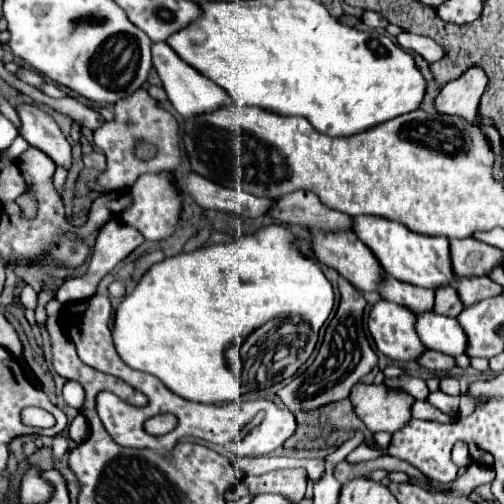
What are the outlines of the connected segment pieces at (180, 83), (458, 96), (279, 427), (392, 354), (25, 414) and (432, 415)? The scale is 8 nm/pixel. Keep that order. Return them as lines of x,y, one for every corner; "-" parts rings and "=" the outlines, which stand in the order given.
166,42
152,44
152,64
154,64
154,68
156,68
156,72
162,80
162,86
166,88
168,100
172,102
176,112
182,114
184,118
194,118
198,114
208,114
208,112
218,110
220,106
232,104
232,98
226,90
222,90
218,84
210,82
210,78
202,76
198,70
194,70
190,64
186,64
182,58
178,58
176,52
=
472,66
460,78
448,82
436,98
436,108
442,114
466,116
466,120
476,120
476,110
480,96
486,88
488,76
480,66
=
260,400
260,404
264,410
262,422
250,428
250,432
242,438
242,442
246,440
246,456
260,456
276,450
286,444
296,428
294,414
270,400
=
388,300
378,302
370,310
368,330
376,348
392,360
416,362
426,352
416,332
416,316
400,304
390,304
=
37,407
22,410
21,418
27,426
38,428
50,428
55,424
55,419
50,413
=
416,400
412,406
412,418
420,418
420,420
434,420
440,424
452,424
456,416
448,416
444,412
440,412
438,408
434,408
430,402
422,402

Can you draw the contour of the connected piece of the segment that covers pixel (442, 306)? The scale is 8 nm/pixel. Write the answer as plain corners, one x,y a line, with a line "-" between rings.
438,288
436,306
434,306
436,314
456,318
458,312
462,312
462,310
464,310
464,304
462,304
456,288

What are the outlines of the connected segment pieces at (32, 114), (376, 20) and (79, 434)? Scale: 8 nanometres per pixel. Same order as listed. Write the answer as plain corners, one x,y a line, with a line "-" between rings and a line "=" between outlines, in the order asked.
18,104
16,114
20,118
20,136
34,148
46,152
56,164
70,168
70,144
60,132
56,120
34,104
=
364,12
362,14
362,22
366,26
370,26
370,28
386,28
388,26
388,22
384,20
384,16
380,16
376,12
=
78,414
68,426
68,437
79,444
87,440
89,434
90,430
86,419

